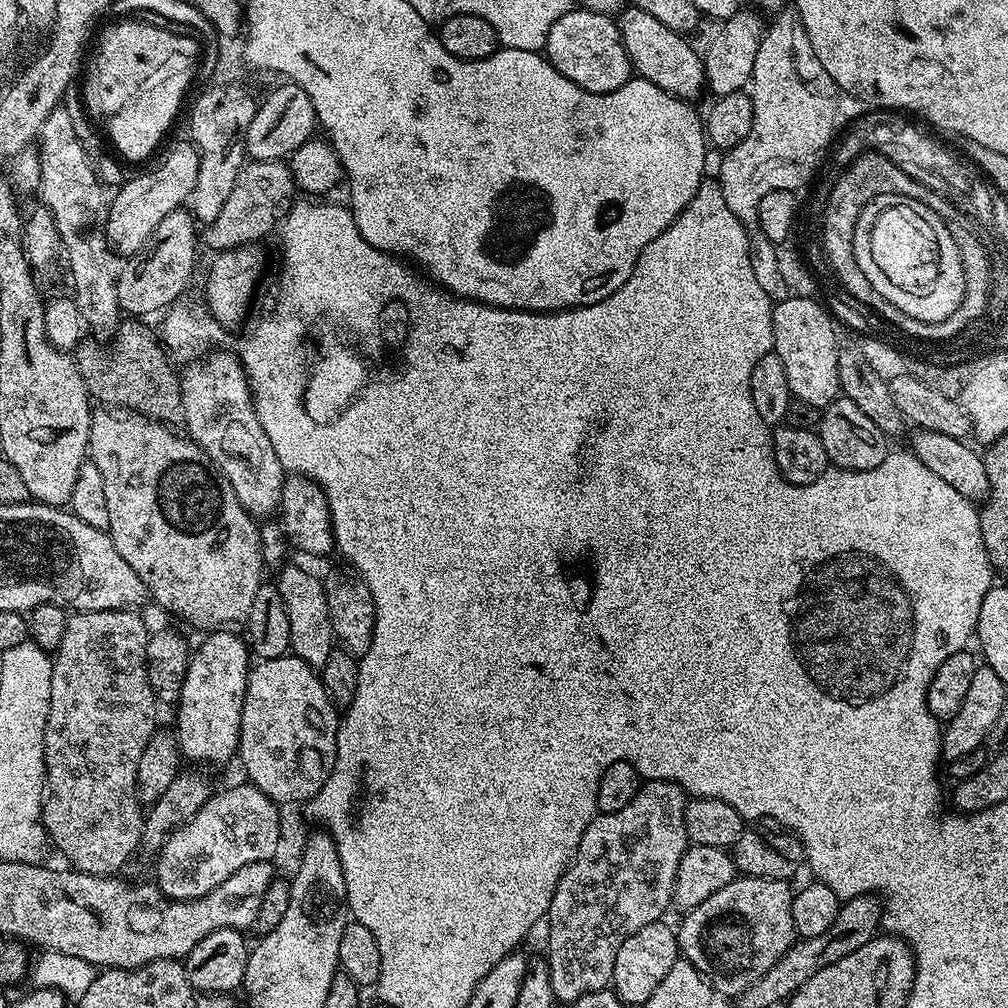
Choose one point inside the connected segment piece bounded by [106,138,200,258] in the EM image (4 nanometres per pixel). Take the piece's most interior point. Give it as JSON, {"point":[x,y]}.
{"point":[142,202]}

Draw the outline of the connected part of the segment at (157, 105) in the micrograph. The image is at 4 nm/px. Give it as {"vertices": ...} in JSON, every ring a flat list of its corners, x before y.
{"vertices":[[192,68,177,70,176,73,169,74,167,78,162,78,162,82,154,82,143,88,133,100,126,102,126,106,122,106,122,110,107,117,106,140,114,149,117,157,125,161,126,159,144,160,163,142,164,135,171,130,172,123,175,122,176,115,180,112,180,103,183,102,184,95,187,94,188,87,192,84,192,76,194,80]]}

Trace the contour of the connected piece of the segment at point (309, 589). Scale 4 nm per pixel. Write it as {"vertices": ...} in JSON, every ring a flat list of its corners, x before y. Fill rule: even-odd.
{"vertices":[[289,563,280,569,275,577,276,589,282,594,282,602,286,606,286,618,290,621,291,655,304,659,312,669,324,667,326,658,334,647,330,610,326,606,323,579,318,575,311,576,304,568]]}

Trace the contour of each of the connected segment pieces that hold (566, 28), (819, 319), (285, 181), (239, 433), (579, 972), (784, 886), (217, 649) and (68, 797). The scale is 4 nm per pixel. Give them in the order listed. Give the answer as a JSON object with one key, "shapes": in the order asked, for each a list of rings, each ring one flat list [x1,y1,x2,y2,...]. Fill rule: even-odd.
{"shapes":[[[579,6,562,14,562,18,550,26,544,52,548,61,563,76,587,92,613,92,634,76,626,46,620,37,619,23,611,16,594,14]],[[795,294,786,296,785,300,777,299,772,309,772,346,776,356,782,358,786,382,793,397,823,410,841,395,841,349,836,348,837,325,829,309,820,305,818,299]],[[248,160,238,170,238,178,234,178,234,186,222,205,222,211,214,222,203,225,202,244,212,248,213,253,225,252,231,248,252,246,263,236,273,235,280,221,288,215,298,189,292,169,284,160]],[[228,352,211,353,212,361,209,364,200,364,204,362,192,362,187,365,188,368,182,372,180,376,180,389,182,390,182,406,184,407,184,423,187,435,193,440,202,451,207,454,208,459,215,471,219,475,226,478,226,482,230,482,230,486,234,486,234,494,238,494,238,502,242,502,242,506,254,518,268,518,273,515,280,507,280,499,282,498,282,486,286,479,286,473,282,462,278,458,278,454,274,454,274,446,270,446,270,438,266,438,266,430,262,430,262,422,258,422,258,414,256,413,256,405,252,402,252,388,248,385,248,376,244,372,244,365,240,363,239,355]],[[644,780,640,785,638,794,634,794,634,802,630,802,630,806,626,806,617,812,593,815,585,823,582,842,578,842,578,850,554,890,554,898,550,902,546,917,546,925,548,924,548,953,546,953,546,959,550,970,550,986,552,987,553,997,559,1003,561,1000,564,1006,570,1006,579,996,584,996,587,992,605,991,612,982,614,958,618,958,618,946,622,946,622,942,626,942,626,938,630,938,630,934,638,934,638,930,642,930,642,926,650,926,650,922,661,919,665,915,663,912,670,908,674,882,678,874,678,862,682,862,682,854,688,849,690,843,684,829,685,803,686,793,679,784,666,782,665,780]],[[740,876,730,881,718,890,718,894,710,894,702,906,694,906,694,910,683,913,684,921,678,924,680,956,705,973,719,995,721,992,724,996,740,997,750,985,763,978,766,970,770,970,770,966,774,966,798,939,792,913,793,895,793,885,787,880]],[[212,630,200,645,195,646,181,682,180,697,174,704,176,725,174,731,180,747,180,755,185,761,209,760,212,764,224,764,237,755,240,746,243,699,246,696,247,678,250,669,250,649,243,635,235,636,228,630]],[[119,608,118,610,94,610,93,612,78,612,69,615,66,630,62,634,62,642,56,647,52,662,50,710,46,718,46,734,44,735,44,810,42,813,44,831,48,833,51,847,55,851,57,848,69,860,67,863,75,871,85,872,91,876,116,876,119,873,119,868,132,855,137,855,146,815,140,798,136,795,136,779,138,778,138,761,142,759,142,750,146,750,146,742,150,742,150,738,158,731,158,724,156,724,158,699,152,692,145,664,150,628,144,625,140,614,136,610]]]}

